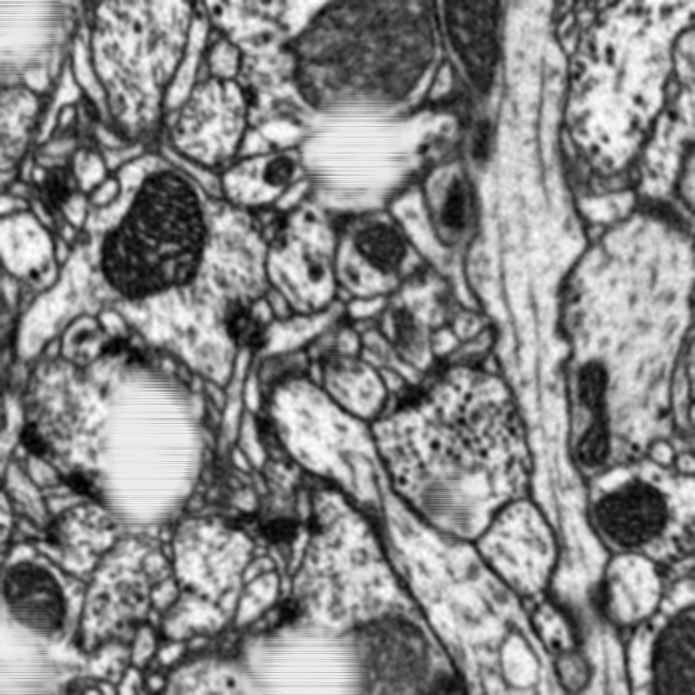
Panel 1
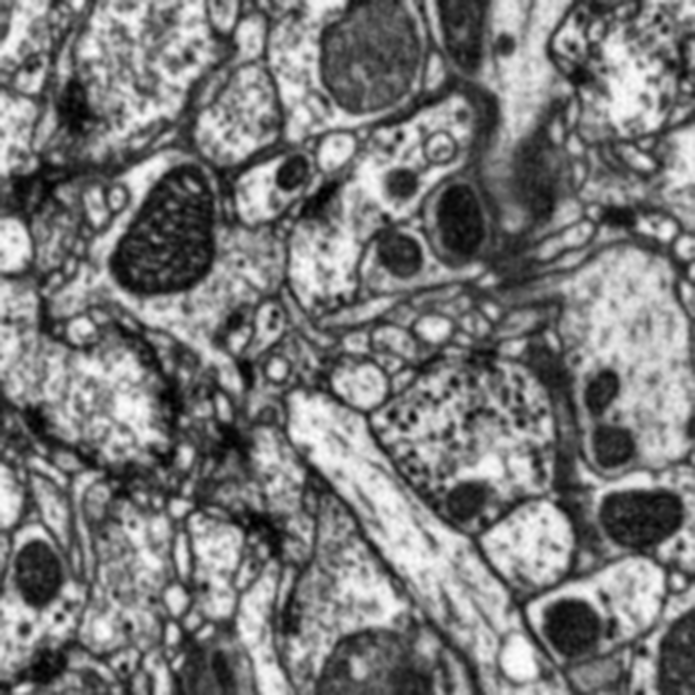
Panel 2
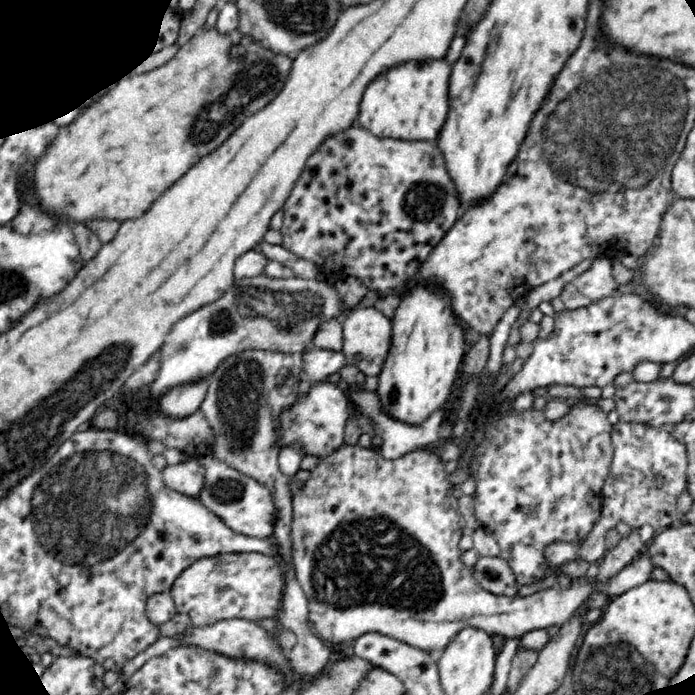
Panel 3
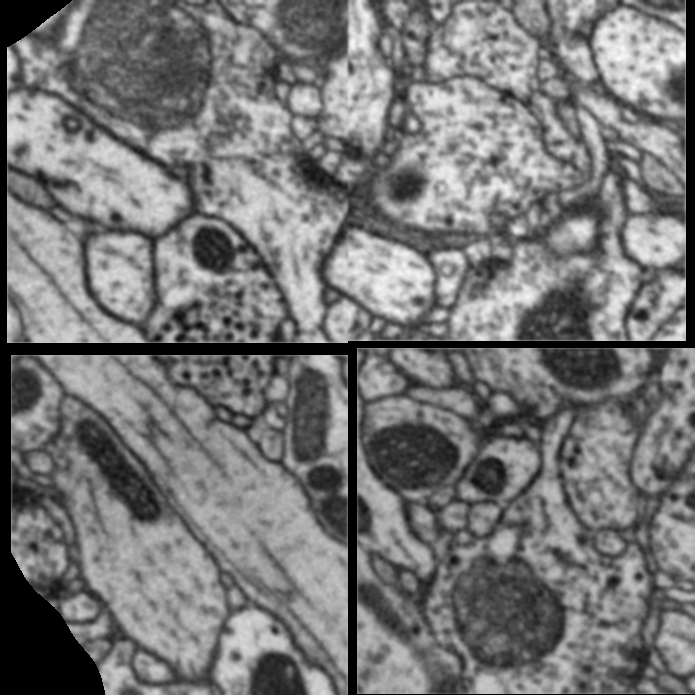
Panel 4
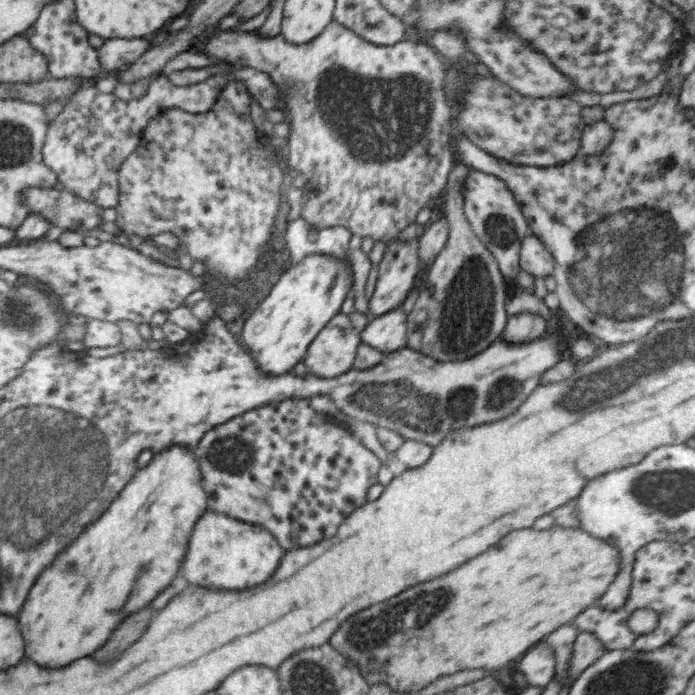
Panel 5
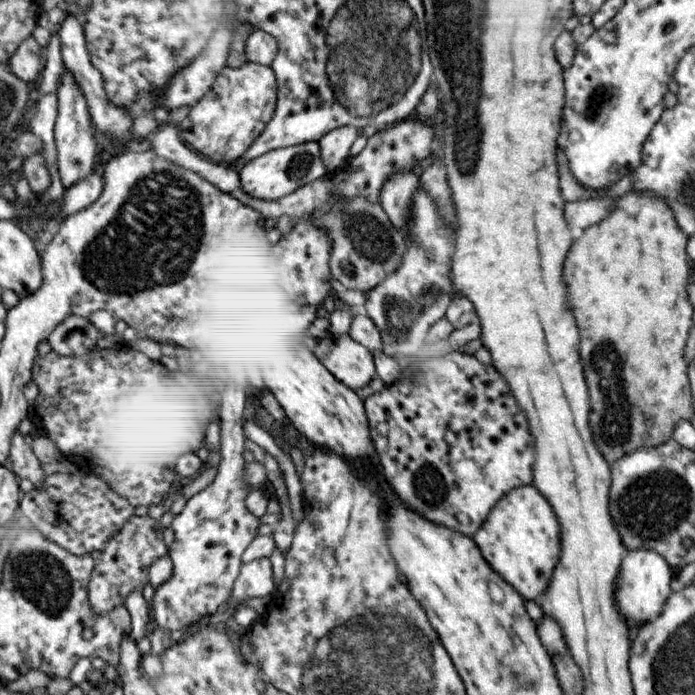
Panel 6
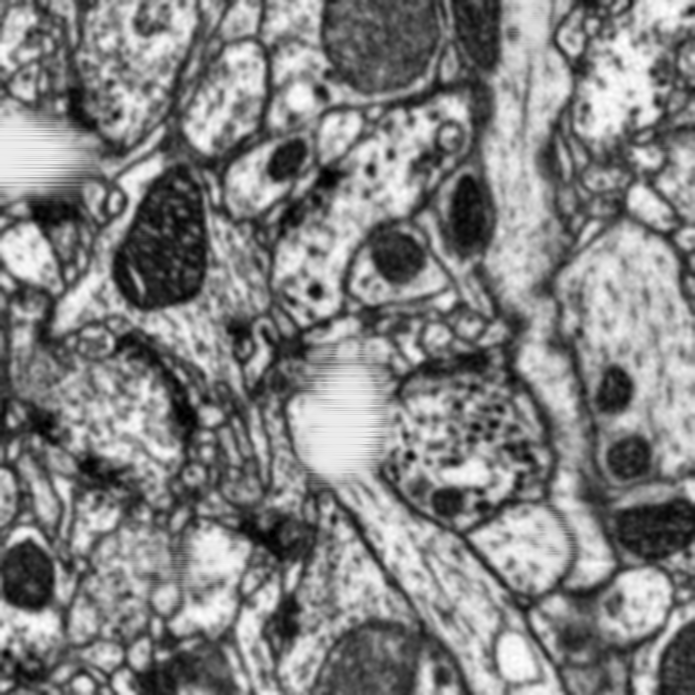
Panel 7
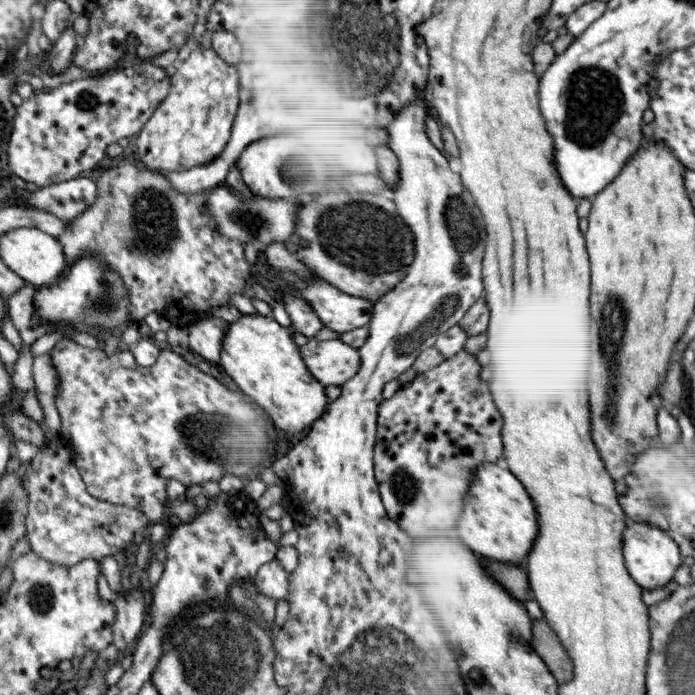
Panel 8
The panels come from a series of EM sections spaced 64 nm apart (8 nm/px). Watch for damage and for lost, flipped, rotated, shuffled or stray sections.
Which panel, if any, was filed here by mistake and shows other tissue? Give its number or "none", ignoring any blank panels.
none

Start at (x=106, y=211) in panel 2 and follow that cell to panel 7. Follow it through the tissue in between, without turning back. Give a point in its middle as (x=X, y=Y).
(x=94, y=192)

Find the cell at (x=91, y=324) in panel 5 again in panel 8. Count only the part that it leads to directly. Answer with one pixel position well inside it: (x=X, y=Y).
(x=271, y=580)

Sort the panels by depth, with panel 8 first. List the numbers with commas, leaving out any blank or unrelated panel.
8, 4, 5, 3, 6, 1, 7, 2

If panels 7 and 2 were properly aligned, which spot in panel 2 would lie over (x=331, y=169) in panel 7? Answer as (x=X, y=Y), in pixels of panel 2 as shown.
(x=333, y=178)

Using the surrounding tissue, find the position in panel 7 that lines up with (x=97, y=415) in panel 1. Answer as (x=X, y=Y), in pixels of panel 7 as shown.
(x=113, y=407)

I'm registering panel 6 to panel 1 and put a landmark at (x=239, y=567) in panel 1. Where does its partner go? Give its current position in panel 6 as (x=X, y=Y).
(x=238, y=549)

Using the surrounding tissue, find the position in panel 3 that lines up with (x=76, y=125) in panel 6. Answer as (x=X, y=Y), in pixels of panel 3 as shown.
(x=327, y=687)

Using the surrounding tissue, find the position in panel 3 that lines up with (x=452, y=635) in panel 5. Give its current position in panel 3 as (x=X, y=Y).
(x=168, y=108)

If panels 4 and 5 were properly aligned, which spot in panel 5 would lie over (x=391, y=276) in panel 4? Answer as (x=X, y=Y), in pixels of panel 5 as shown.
(x=307, y=290)

